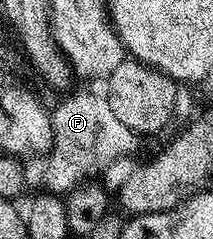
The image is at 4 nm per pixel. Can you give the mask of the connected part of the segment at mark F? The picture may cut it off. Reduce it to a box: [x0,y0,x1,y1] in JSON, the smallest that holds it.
[41,92,139,196]

